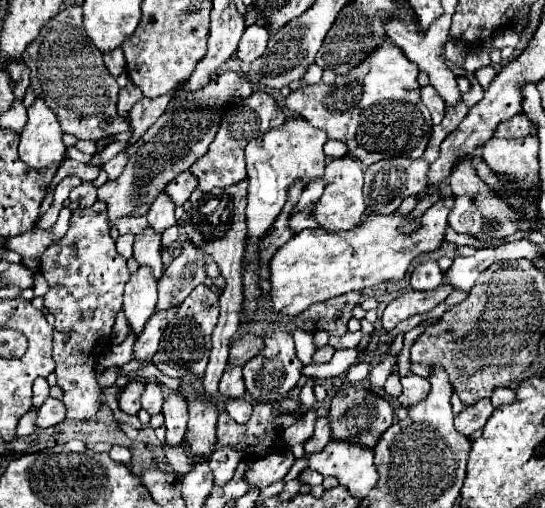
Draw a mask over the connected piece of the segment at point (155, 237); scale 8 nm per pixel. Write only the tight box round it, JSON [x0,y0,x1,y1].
[134,226,164,280]

